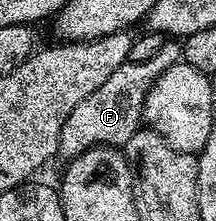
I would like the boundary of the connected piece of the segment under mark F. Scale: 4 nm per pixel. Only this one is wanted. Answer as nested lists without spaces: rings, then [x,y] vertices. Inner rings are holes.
[[[165,40],[160,53],[148,61],[125,61],[98,91],[90,91],[66,119],[60,136],[59,156],[71,159],[82,155],[87,149],[97,147],[124,147],[129,139],[141,128],[144,104],[150,87],[171,66],[182,57],[182,45],[179,40]]]

